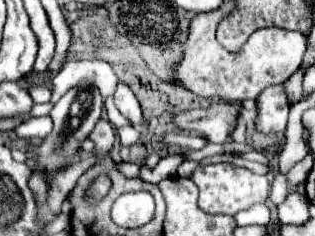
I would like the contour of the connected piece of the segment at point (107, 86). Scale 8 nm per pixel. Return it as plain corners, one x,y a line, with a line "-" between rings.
67,60
57,76
57,80
67,88
79,84
81,80
85,80
89,86
97,86
103,100
109,98
117,86
113,68
103,60

